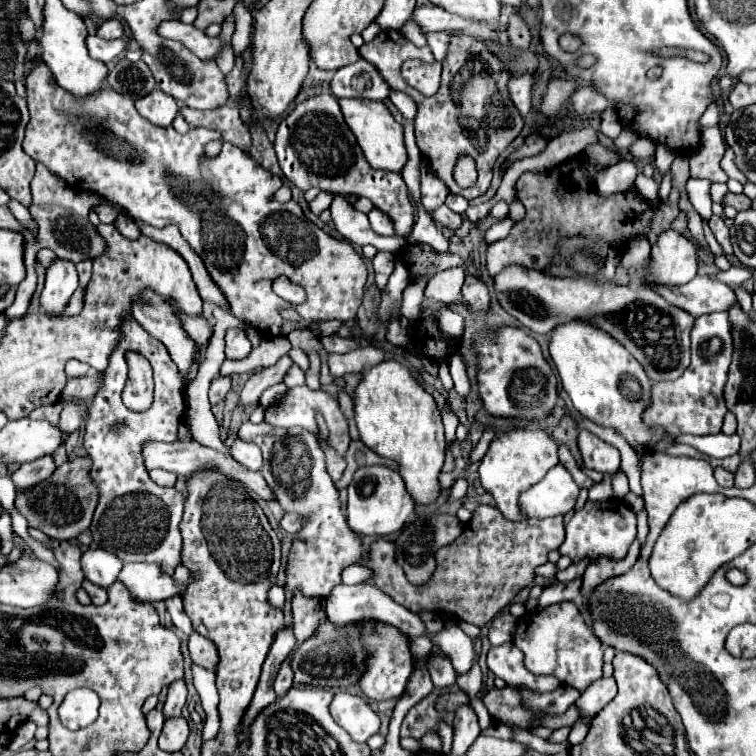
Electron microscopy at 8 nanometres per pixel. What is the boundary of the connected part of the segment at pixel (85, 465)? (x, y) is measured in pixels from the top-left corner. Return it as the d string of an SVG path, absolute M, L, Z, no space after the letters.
M90 456L76 458L56 468L56 472L42 484L30 488L32 492L16 494L16 508L28 520L30 528L38 528L56 540L74 540L80 532L86 532L92 522L94 508L98 504L98 488L90 478Z

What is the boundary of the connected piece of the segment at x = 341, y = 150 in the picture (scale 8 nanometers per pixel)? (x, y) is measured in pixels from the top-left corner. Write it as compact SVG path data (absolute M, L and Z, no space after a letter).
M320 94L296 104L294 110L280 122L274 150L278 154L284 176L302 192L318 186L320 190L342 196L364 196L374 208L384 212L396 226L396 236L408 238L414 228L414 206L408 196L406 182L396 172L370 168L354 134L344 122L338 100L330 94Z

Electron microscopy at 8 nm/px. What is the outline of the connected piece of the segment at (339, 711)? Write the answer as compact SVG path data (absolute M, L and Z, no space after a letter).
M338 692L330 704L330 714L356 742L366 742L370 736L378 734L380 718L362 696Z

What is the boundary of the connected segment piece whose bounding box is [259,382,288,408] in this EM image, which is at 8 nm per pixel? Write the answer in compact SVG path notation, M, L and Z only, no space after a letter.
M284 382L278 383L270 388L266 389L262 396L260 397L260 404L264 408L268 408L276 403L278 403L284 394L288 391L287 386Z

